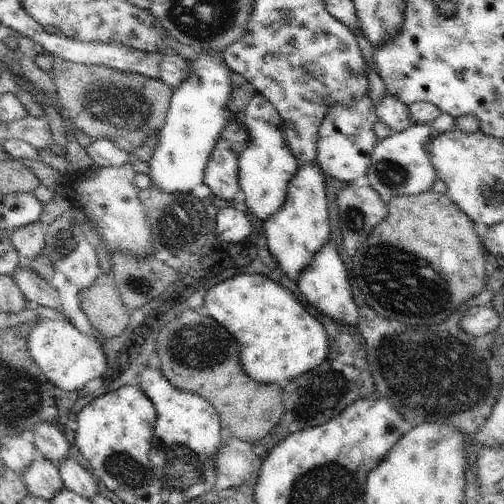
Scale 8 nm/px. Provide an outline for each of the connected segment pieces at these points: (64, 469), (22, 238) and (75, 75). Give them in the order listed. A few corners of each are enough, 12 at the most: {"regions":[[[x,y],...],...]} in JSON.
{"regions":[[[74,458],[57,465],[63,488],[82,498],[99,492],[97,479]],[[39,220],[15,229],[11,240],[22,260],[41,254],[47,226]],[[55,57],[76,131],[126,152],[162,130],[161,80]]]}

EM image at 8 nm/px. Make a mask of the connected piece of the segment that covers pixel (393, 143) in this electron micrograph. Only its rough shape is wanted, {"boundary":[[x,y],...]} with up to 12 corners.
{"boundary":[[429,125],[379,140],[367,170],[392,197],[432,190]]}

